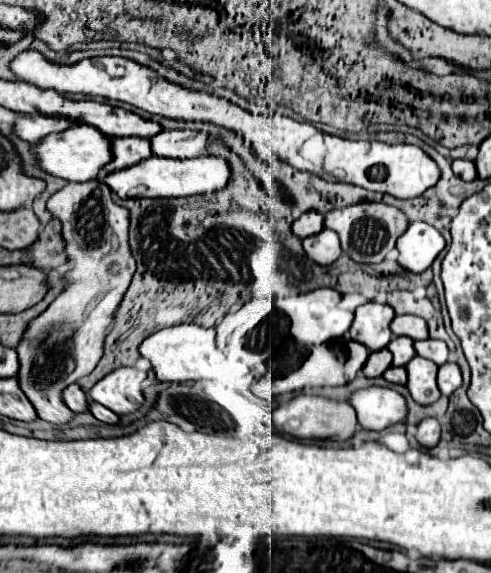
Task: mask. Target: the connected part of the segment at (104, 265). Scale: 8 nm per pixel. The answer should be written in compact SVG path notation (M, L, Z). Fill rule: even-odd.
M92 179L90 183L68 183L64 189L60 189L54 197L48 199L48 211L62 223L62 239L66 243L64 251L68 255L68 261L72 263L72 269L62 275L64 289L38 317L34 317L28 323L16 347L18 359L20 359L18 381L20 381L20 389L30 399L40 419L56 423L56 425L64 425L64 423L70 423L74 413L64 405L62 391L68 385L76 383L80 377L90 375L94 367L98 365L98 361L102 359L104 339L108 335L110 325L114 323L114 315L132 281L136 261L128 249L130 213L124 207L116 205L110 197L110 189L98 183L96 179Z

